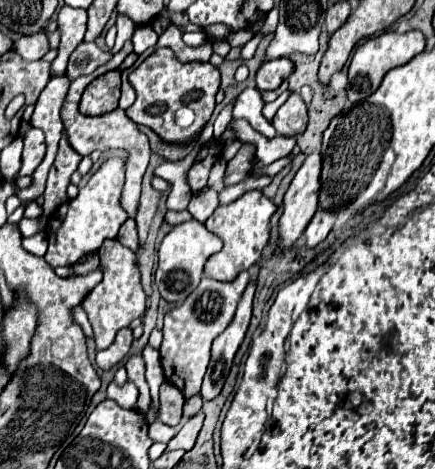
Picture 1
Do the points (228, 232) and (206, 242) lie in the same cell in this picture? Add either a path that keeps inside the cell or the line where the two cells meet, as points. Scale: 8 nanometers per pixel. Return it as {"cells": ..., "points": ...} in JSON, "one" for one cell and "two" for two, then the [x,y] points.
{"cells":"two","points":[[203,276],[204,267],[208,259],[218,251],[221,251],[223,247],[220,237],[208,231],[204,224]]}

